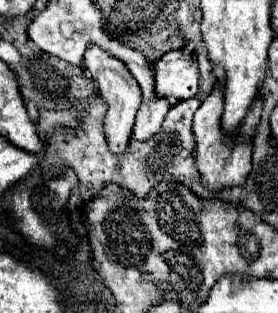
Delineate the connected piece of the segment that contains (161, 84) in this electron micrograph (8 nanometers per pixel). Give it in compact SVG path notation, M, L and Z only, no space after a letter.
M168 51L154 67L158 95L182 101L198 93L198 61L192 53Z

